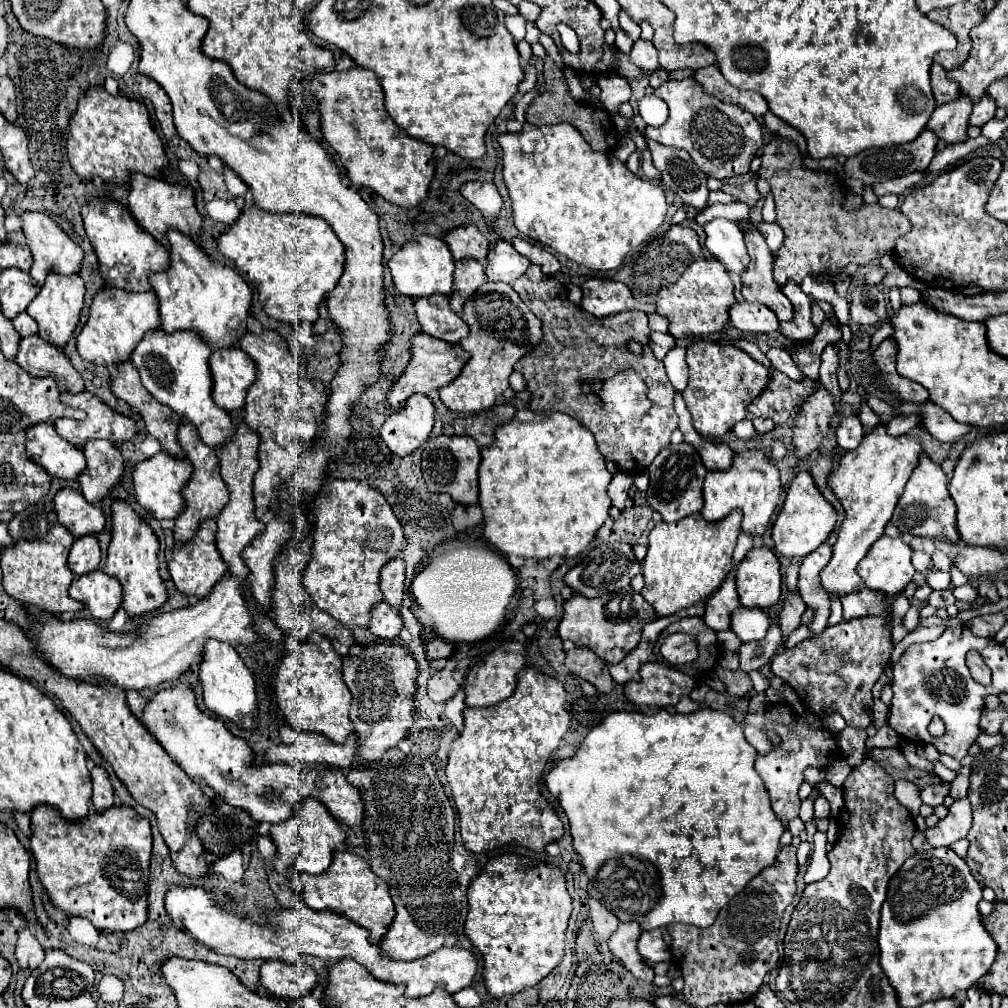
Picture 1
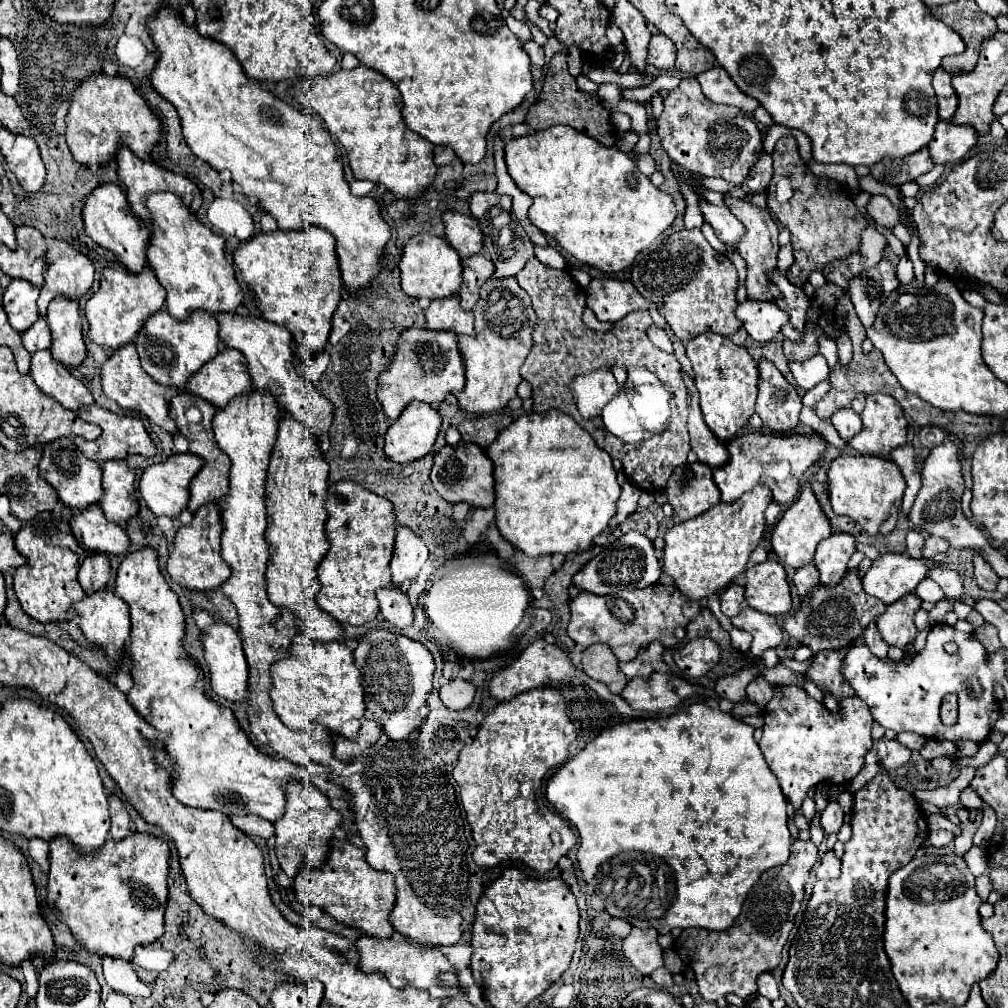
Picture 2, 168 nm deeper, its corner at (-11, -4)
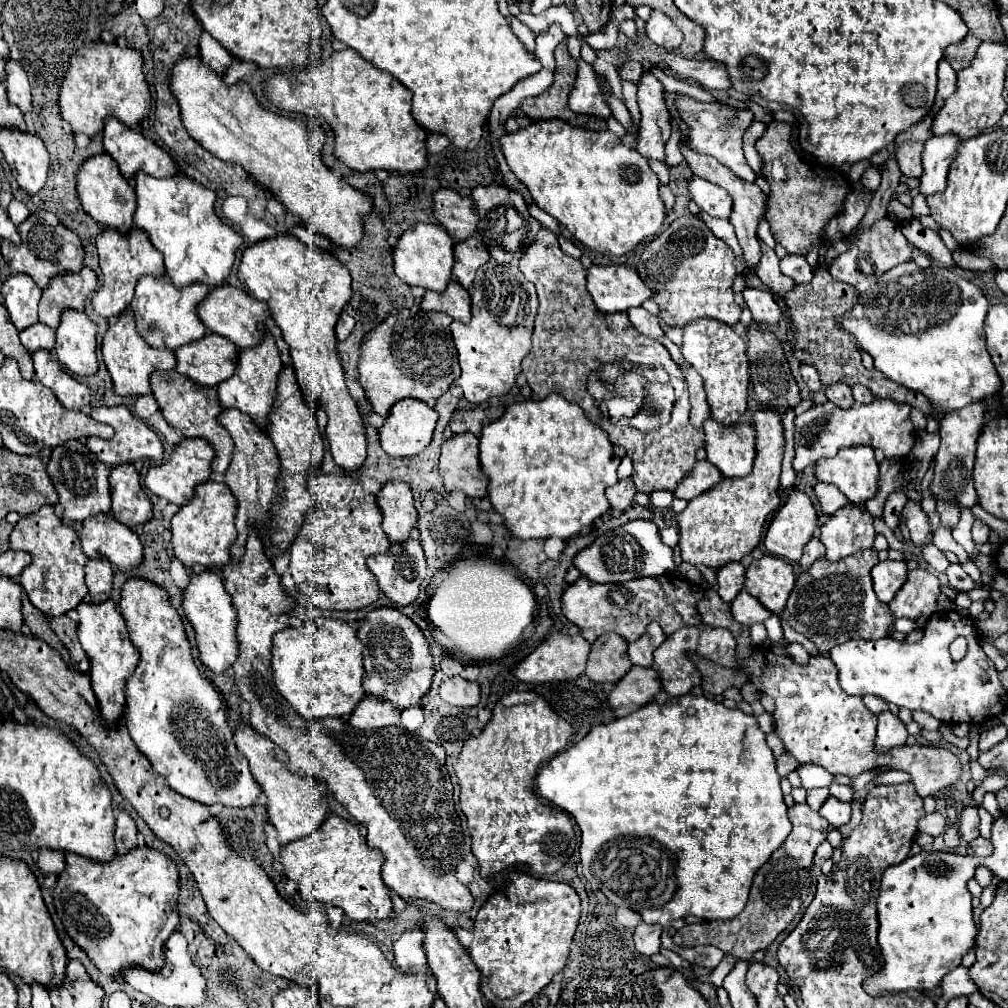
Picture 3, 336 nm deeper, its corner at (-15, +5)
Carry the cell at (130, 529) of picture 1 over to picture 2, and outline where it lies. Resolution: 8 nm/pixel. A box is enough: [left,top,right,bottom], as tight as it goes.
[115,546,349,822]

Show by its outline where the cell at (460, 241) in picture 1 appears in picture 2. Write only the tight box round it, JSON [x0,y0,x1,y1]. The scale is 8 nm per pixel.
[443,212,483,258]

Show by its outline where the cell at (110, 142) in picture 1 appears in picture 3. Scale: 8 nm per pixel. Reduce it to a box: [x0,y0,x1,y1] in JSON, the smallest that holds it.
[59,41,151,137]

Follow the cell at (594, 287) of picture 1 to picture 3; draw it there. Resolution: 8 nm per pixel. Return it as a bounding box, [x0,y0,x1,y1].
[587,265,653,313]

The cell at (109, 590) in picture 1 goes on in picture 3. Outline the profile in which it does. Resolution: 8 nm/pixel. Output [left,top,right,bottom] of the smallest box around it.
[77,599,139,729]

